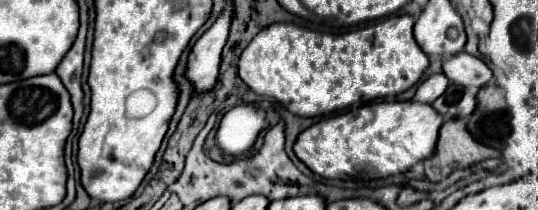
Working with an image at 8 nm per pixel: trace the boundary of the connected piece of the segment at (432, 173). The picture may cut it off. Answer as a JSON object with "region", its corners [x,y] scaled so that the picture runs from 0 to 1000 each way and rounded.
{"region":[[[842,562],[823,581],[809,733],[786,762],[790,838],[801,867],[816,867],[846,800],[872,800],[901,752],[931,743],[928,714],[887,676],[868,619],[868,562]]]}

